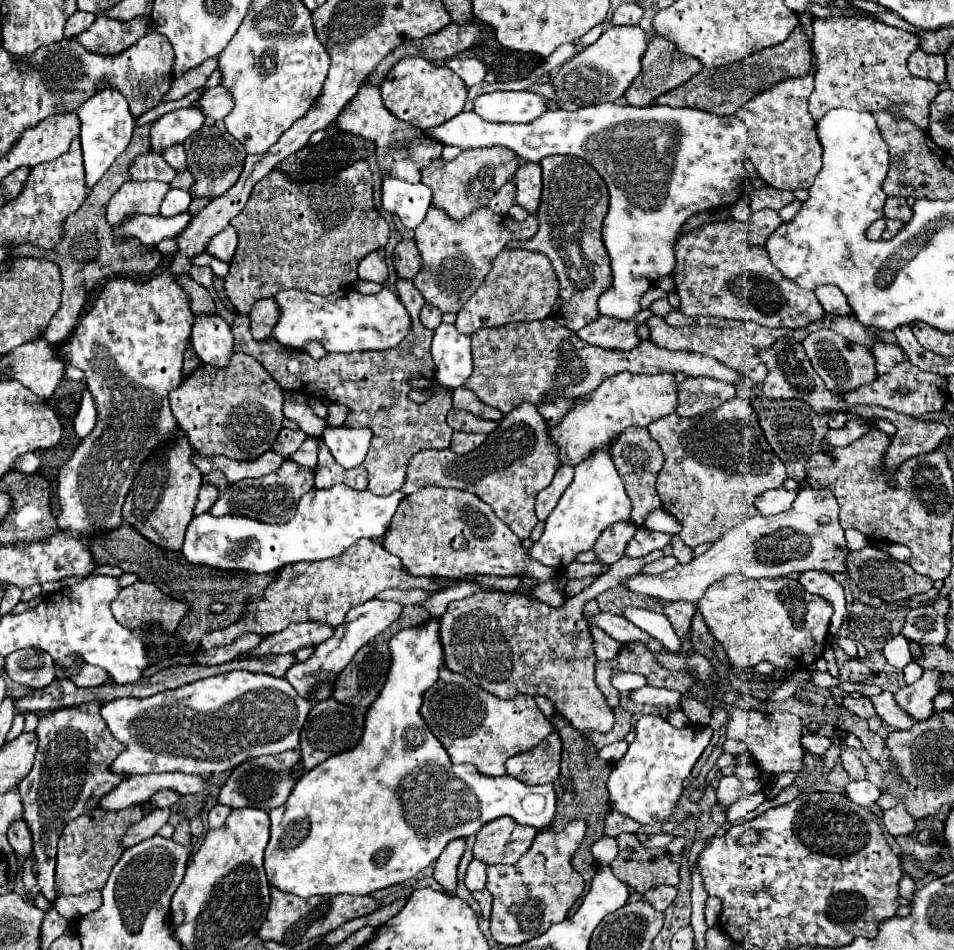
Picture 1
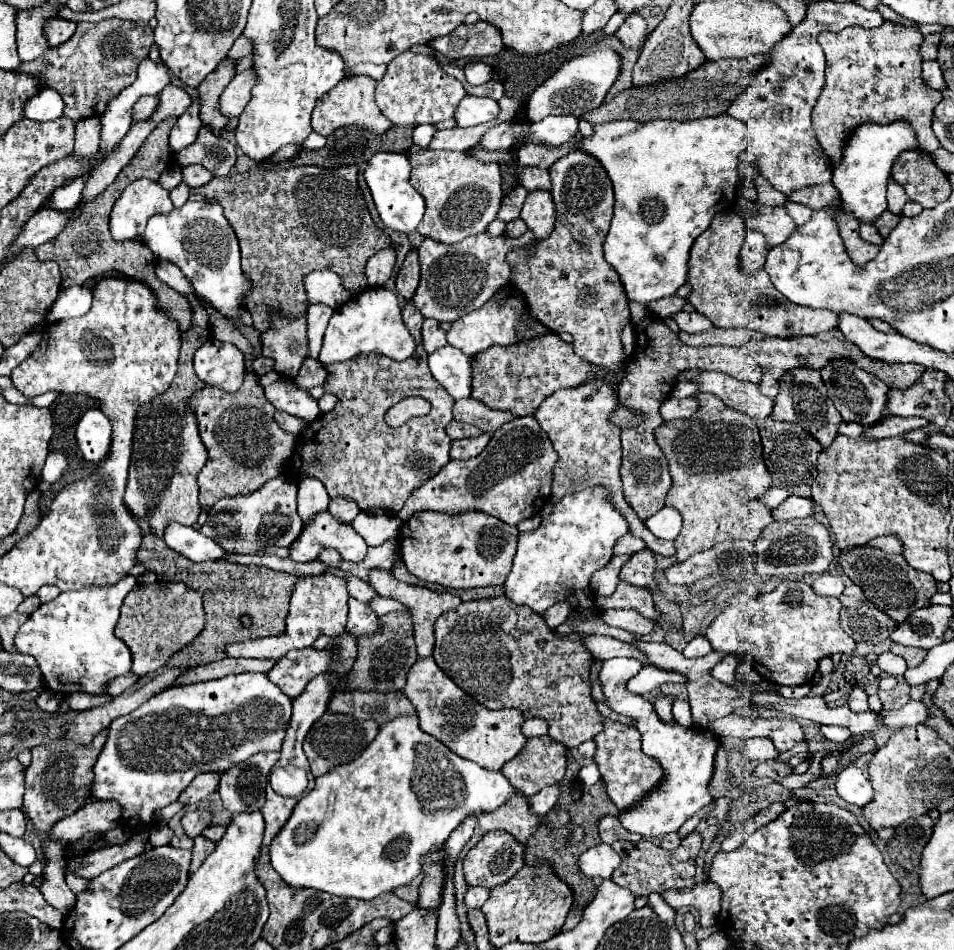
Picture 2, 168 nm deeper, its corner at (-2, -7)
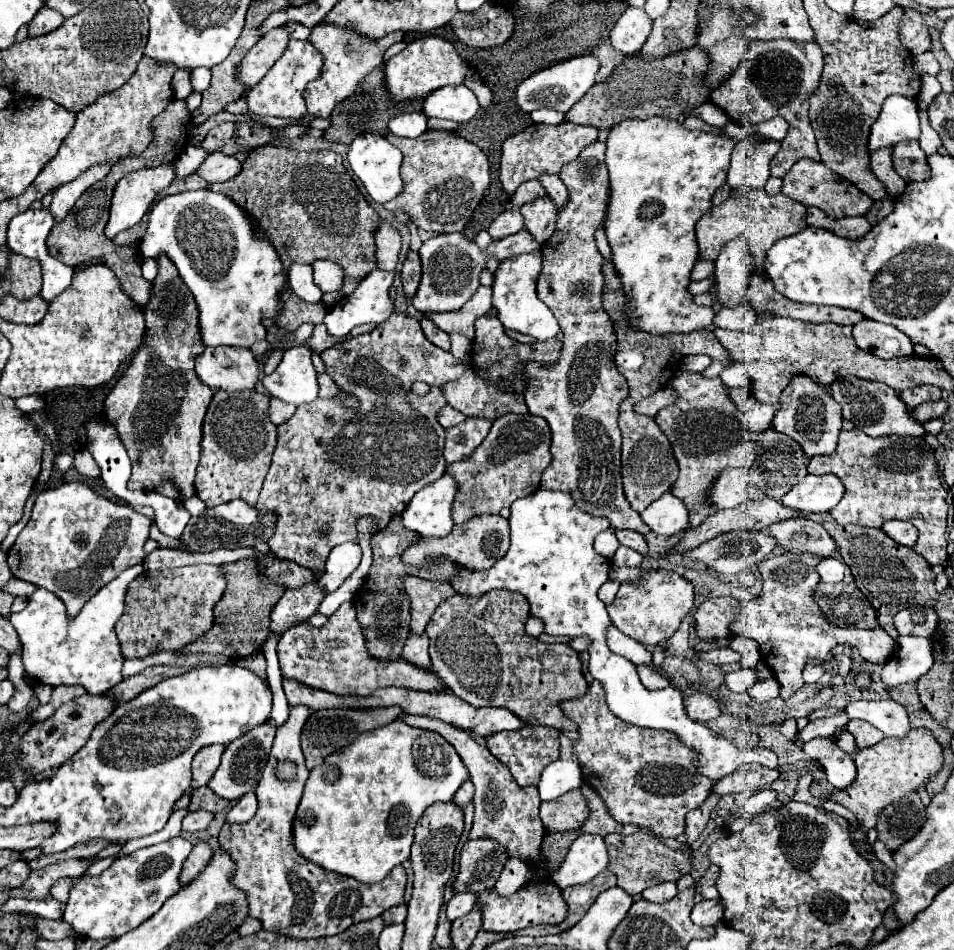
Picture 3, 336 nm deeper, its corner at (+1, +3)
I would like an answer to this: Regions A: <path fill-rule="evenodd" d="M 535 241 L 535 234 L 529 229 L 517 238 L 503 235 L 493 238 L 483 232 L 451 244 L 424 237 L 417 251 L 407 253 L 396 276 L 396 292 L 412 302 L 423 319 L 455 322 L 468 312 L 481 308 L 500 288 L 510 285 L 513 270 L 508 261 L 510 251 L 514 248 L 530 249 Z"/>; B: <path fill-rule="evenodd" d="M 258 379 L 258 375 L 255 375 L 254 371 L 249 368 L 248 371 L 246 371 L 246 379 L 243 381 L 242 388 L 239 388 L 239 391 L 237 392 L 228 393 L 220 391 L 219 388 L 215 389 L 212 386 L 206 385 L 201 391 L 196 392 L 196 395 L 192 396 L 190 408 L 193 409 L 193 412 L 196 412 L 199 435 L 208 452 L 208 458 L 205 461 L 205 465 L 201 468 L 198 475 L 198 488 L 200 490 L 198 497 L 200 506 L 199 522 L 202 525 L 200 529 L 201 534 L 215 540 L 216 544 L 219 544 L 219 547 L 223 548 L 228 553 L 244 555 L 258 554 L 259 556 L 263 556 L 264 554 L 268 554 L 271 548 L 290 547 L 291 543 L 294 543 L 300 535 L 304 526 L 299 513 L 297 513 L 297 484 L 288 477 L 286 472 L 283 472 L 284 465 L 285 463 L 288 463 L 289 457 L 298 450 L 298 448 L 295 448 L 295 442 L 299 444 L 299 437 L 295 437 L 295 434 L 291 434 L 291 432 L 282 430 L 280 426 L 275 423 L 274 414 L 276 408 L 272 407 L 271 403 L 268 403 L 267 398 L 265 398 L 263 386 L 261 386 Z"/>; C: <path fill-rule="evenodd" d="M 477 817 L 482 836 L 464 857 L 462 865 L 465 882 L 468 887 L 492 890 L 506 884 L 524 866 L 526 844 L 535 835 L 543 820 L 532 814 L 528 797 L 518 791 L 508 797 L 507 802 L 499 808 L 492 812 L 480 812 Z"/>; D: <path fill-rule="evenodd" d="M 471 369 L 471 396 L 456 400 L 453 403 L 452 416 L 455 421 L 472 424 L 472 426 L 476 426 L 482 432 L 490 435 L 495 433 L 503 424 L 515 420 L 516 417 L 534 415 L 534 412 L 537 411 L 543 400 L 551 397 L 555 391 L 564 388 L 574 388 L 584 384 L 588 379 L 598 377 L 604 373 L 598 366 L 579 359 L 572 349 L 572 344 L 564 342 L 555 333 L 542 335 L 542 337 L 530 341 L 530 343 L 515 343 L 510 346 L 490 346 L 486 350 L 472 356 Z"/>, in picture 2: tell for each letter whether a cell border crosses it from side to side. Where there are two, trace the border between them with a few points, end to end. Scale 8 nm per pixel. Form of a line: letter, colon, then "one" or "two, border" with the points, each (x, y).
A: two, border (417, 251), (419, 280), (411, 301)
B: two, border (283, 472), (269, 479), (257, 490), (249, 494), (222, 497), (207, 511), (202, 524)
C: two, border (482, 835), (493, 830), (504, 830), (524, 847)
D: two, border (471, 397), (480, 400), (493, 409), (510, 411), (515, 417)

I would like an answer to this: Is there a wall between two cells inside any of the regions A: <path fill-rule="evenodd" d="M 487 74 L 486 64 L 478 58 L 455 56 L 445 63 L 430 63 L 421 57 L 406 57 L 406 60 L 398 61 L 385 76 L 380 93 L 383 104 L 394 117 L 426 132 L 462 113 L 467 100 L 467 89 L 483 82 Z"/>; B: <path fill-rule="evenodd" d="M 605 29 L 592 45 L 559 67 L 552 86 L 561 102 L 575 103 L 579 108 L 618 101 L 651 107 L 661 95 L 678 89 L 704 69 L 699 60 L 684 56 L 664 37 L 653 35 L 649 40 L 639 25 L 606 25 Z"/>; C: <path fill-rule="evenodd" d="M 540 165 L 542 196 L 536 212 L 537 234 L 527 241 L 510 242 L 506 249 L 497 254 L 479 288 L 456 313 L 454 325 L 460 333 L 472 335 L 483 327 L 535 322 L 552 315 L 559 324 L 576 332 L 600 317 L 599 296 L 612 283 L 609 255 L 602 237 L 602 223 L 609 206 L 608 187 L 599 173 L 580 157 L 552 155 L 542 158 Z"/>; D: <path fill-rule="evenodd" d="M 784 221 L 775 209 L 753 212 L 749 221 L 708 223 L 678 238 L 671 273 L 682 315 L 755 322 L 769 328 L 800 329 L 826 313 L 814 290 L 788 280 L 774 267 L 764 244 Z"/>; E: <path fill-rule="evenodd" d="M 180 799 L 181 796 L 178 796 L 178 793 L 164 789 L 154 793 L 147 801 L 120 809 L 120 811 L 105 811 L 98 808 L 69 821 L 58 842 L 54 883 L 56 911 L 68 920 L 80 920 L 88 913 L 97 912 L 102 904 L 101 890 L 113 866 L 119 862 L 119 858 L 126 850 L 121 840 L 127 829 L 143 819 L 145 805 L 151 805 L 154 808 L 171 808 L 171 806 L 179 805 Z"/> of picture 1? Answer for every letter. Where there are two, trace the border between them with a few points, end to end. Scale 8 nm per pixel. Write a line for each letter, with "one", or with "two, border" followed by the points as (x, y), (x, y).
A: two, border (445, 62), (457, 75), (468, 87)
B: two, border (650, 40), (641, 60), (640, 71), (624, 91), (623, 100)
C: two, border (507, 247), (538, 250), (549, 259), (559, 283), (553, 314)
D: two, border (744, 223), (747, 238), (753, 244), (763, 245)
E: two, border (100, 890), (92, 888), (80, 894), (61, 894), (56, 898)

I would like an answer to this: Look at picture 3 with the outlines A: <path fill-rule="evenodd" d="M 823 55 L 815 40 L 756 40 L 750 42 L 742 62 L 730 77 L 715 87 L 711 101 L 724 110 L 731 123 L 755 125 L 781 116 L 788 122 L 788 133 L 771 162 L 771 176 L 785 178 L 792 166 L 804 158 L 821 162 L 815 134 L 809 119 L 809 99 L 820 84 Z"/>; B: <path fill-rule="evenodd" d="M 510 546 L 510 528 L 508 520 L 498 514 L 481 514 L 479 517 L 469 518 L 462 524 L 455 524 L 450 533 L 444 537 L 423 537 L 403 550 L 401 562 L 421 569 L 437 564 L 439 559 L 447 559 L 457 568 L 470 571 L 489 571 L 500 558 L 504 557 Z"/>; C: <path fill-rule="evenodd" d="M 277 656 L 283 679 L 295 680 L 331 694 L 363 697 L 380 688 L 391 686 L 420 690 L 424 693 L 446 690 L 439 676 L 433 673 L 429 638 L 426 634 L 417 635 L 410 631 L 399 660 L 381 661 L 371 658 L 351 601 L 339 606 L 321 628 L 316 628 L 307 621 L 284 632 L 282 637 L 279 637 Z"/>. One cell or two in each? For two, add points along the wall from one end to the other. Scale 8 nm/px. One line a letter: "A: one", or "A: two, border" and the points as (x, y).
A: one
B: one
C: two, border (401, 658), (413, 665), (432, 671)

